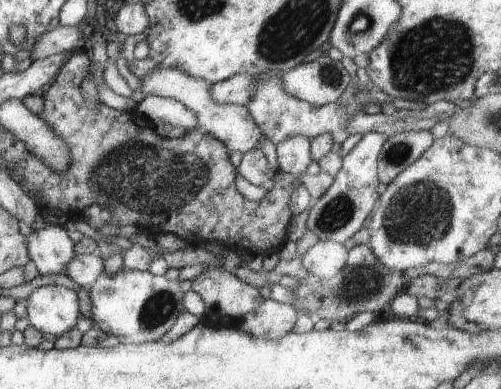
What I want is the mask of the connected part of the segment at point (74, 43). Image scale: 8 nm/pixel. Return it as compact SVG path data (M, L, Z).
M59 25L50 33L43 35L31 51L32 61L44 59L51 55L72 54L82 46L82 32L76 25Z

